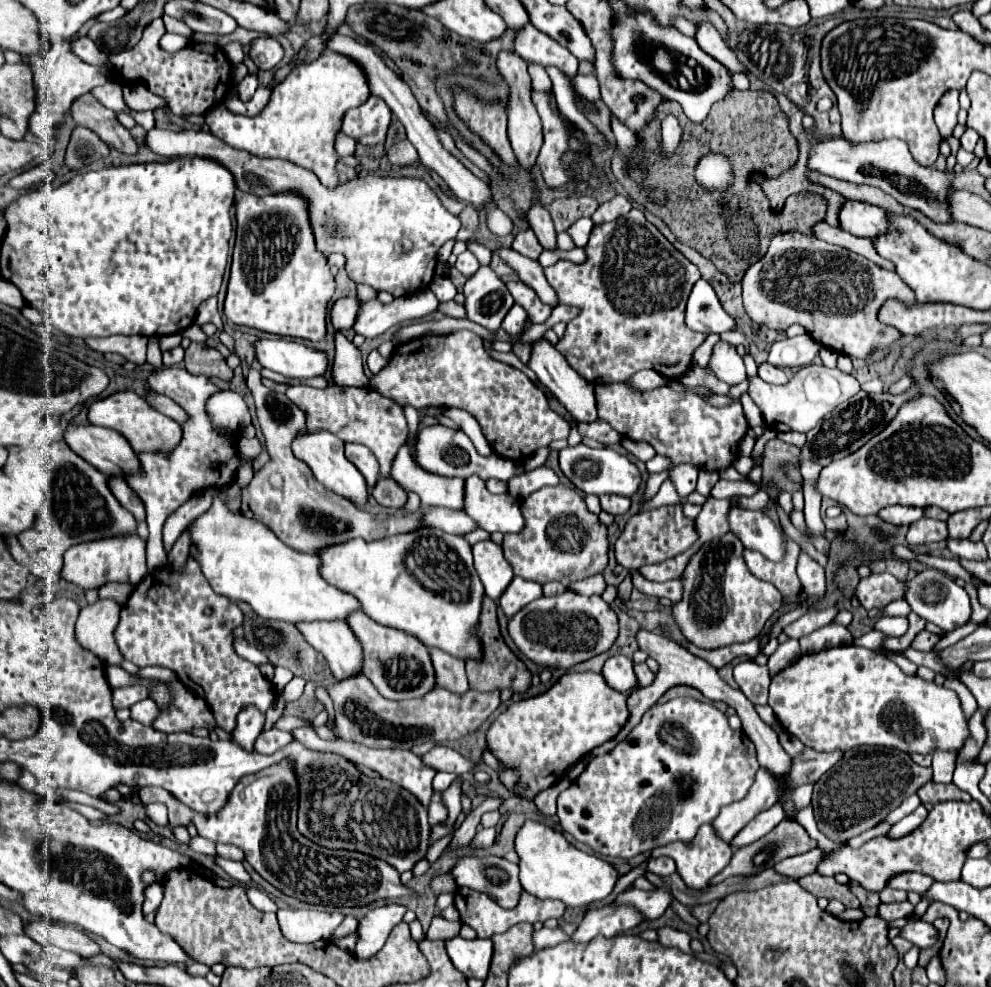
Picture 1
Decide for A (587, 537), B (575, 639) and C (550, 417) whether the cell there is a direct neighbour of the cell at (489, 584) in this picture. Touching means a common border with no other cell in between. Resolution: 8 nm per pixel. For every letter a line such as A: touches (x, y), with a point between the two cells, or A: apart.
A: touches (507, 561)
B: apart
C: apart

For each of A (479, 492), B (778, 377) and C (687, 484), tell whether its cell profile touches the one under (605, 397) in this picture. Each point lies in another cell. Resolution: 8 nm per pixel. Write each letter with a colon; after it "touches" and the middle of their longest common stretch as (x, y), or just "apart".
A: apart
B: apart
C: touches (682, 463)

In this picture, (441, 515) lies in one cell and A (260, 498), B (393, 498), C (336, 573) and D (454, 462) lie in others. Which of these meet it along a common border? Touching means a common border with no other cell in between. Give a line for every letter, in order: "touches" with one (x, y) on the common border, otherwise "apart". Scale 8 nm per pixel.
A: touches (422, 516)
B: apart
C: touches (444, 531)
D: apart

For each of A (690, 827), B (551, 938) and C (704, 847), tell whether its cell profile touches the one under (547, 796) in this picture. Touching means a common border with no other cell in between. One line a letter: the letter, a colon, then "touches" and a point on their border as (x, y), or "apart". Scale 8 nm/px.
A: touches (558, 796)
B: apart
C: apart

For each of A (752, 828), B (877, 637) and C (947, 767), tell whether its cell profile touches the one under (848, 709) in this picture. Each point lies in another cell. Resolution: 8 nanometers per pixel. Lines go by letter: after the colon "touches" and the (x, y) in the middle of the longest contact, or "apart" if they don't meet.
A: apart
B: touches (865, 647)
C: touches (945, 751)

